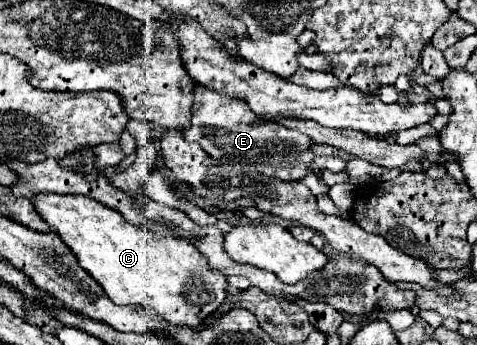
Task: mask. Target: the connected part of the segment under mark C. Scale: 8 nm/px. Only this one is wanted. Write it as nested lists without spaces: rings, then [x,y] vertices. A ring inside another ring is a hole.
[[[41,194],[35,208],[115,304],[151,308],[169,324],[197,328],[227,300],[227,278],[211,270],[185,238],[153,236],[151,230],[129,224],[113,208],[81,194]]]

